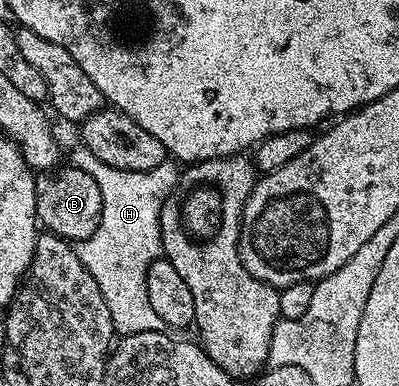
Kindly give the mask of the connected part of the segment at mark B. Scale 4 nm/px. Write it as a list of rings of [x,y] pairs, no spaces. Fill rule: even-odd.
[[[74,166],[66,167],[60,167],[54,174],[43,174],[36,179],[35,215],[46,231],[60,236],[62,240],[87,240],[101,222],[101,190],[97,190],[97,182],[93,182],[93,178],[85,170]],[[55,174],[56,176],[51,176]]]

